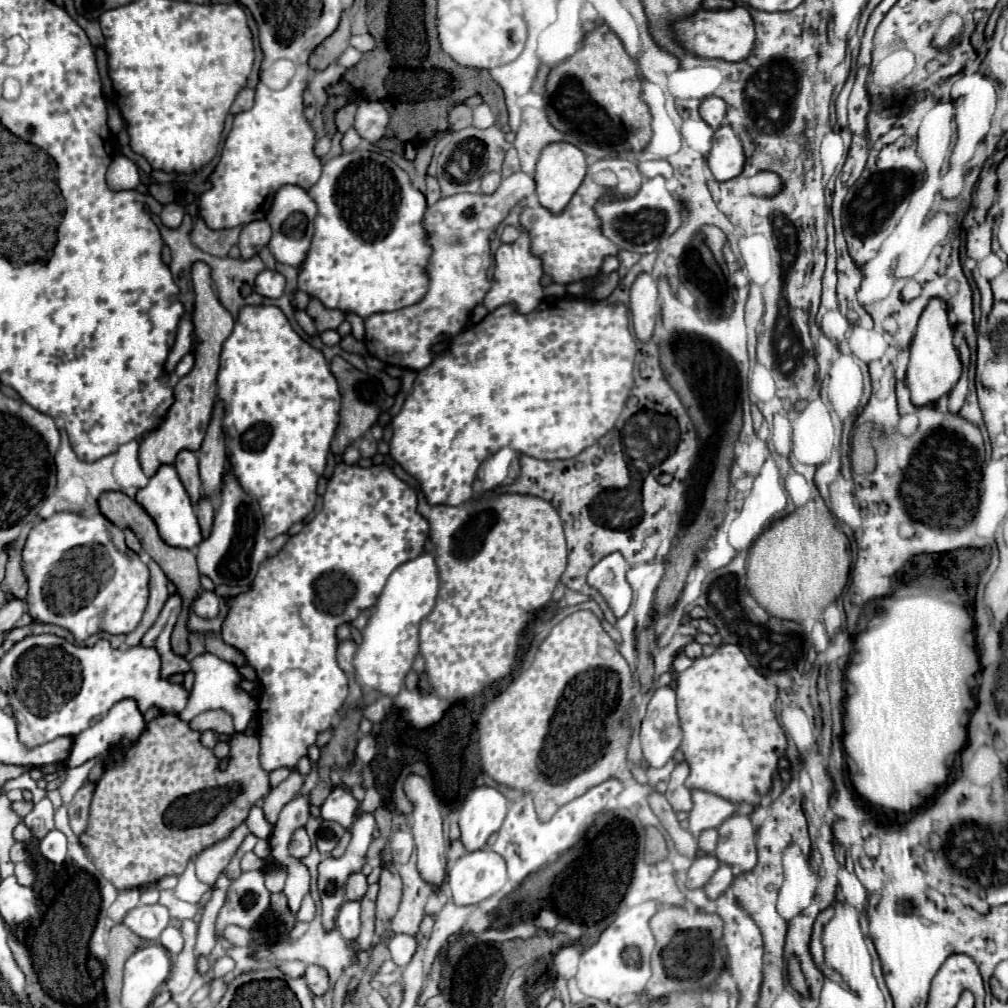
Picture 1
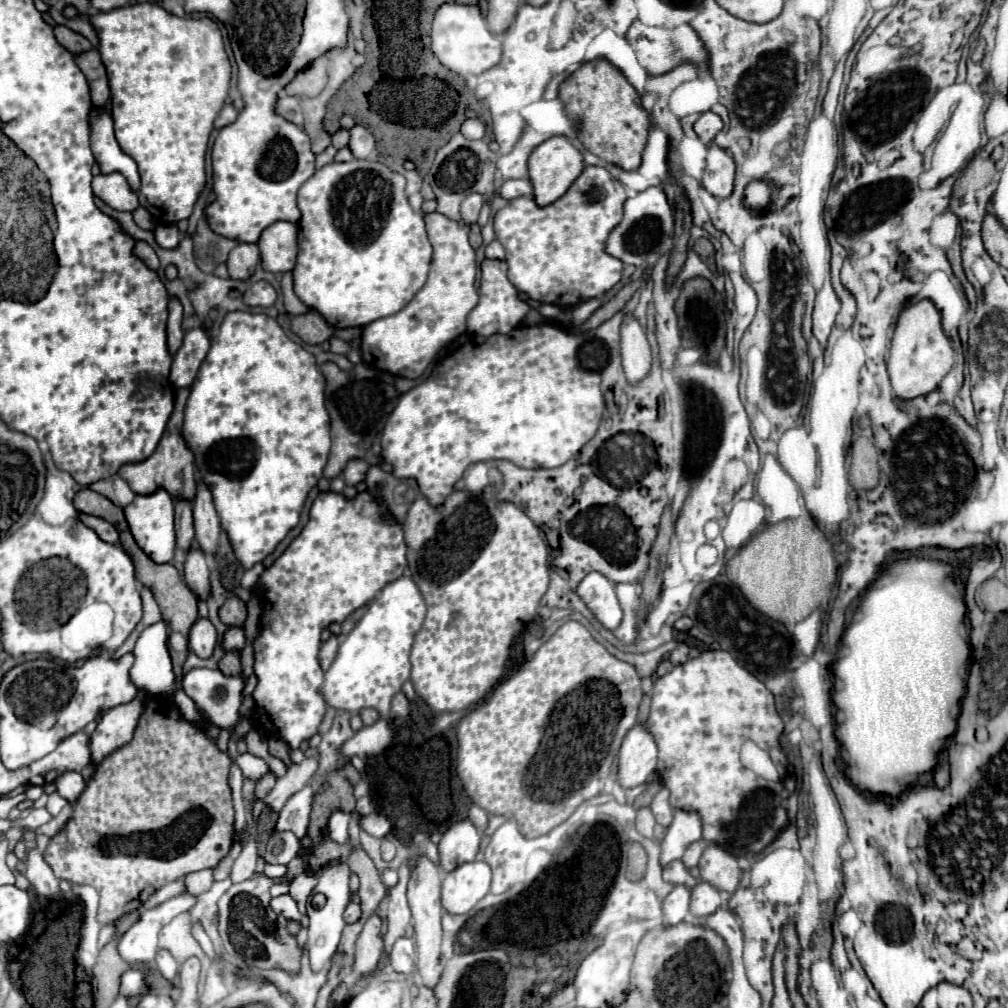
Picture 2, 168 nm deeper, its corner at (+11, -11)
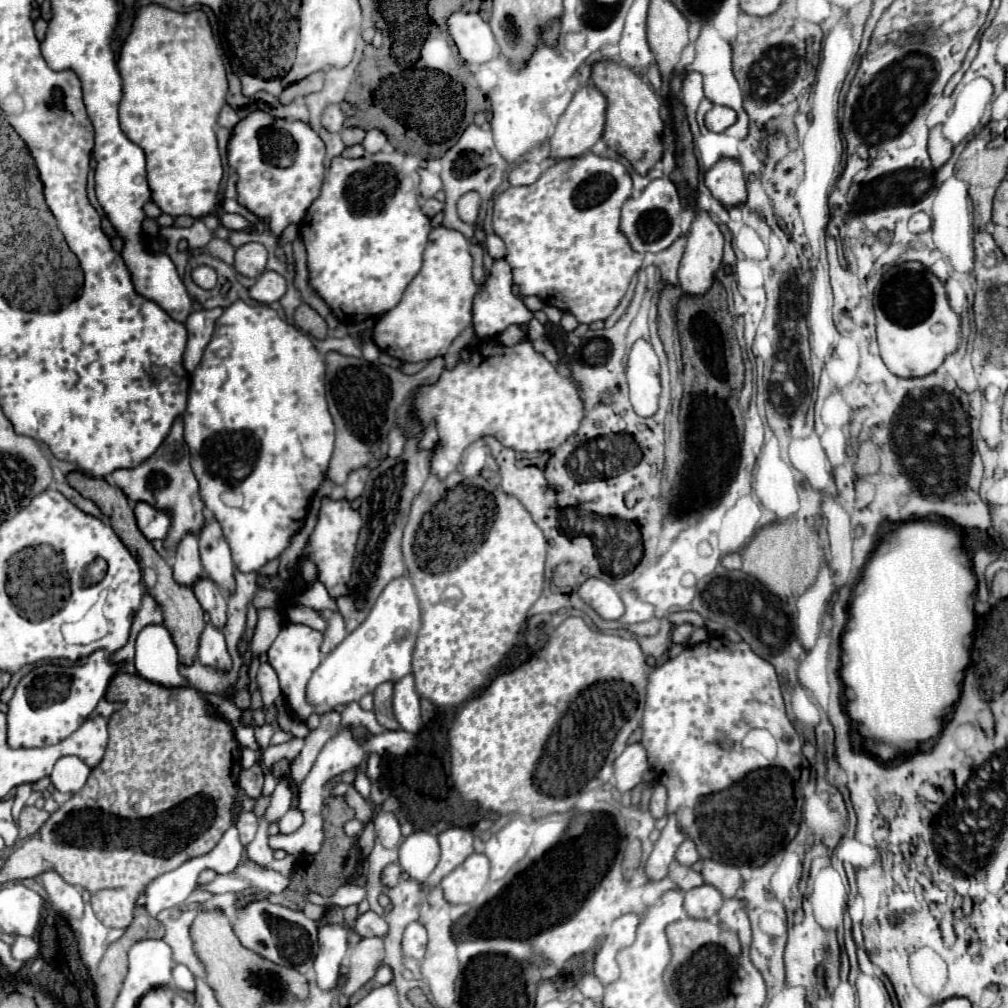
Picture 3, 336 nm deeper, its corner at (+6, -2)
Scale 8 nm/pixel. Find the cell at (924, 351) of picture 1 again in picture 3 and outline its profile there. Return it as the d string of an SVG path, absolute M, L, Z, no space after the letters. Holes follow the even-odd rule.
M917 261L887 269L873 307L881 359L889 371L899 377L923 377L933 373L959 345L961 321L947 301L945 285Z

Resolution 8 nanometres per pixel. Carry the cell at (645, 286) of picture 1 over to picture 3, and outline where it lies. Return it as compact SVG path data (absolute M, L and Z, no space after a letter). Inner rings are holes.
M639 339L629 353L627 365L627 385L629 399L635 413L643 419L657 413L661 383L659 383L659 359L651 343Z

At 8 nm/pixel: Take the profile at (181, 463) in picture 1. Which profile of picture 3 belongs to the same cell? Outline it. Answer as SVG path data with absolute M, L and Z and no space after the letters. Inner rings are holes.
M187 535L177 545L175 561L173 561L173 577L179 585L185 585L185 587L193 587L203 577L203 565L199 559L195 535Z

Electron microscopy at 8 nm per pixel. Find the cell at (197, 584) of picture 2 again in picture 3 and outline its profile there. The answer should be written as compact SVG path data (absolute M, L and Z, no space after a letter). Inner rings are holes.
M203 577L195 583L193 593L195 593L197 601L201 603L201 607L209 613L211 625L217 629L223 629L227 623L227 601L225 601L221 589L209 577Z

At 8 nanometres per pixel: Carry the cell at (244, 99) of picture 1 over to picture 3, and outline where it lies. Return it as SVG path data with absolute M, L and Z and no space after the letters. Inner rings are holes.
M225 105L225 107L221 109L221 115L219 115L219 125L221 125L221 127L227 127L227 129L233 129L237 123L239 123L237 111L231 109L229 105Z

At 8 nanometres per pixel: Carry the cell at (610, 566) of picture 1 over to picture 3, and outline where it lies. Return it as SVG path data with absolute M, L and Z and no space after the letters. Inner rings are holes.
M587 579L581 587L579 587L579 597L595 609L595 613L603 619L619 619L625 611L623 603L621 603L621 597L617 595L617 591L601 581L601 579Z

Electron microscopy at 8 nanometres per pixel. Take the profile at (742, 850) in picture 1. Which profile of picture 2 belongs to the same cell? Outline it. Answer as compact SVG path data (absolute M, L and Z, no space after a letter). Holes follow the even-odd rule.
M710 842L700 858L700 876L702 880L710 882L718 890L734 892L738 888L742 870L738 866L738 858L724 850L722 846L716 846L716 842Z

